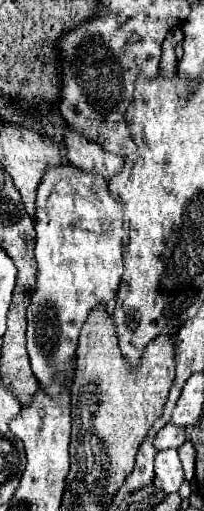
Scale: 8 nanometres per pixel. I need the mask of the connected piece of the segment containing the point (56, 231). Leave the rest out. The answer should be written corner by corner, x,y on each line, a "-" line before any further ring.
71,163
51,165
45,171
43,181
37,189
37,213
35,213
35,261
37,261
37,287
31,295
27,309
27,353
31,369
39,379
39,385
47,395
57,397
65,379
65,371
71,365
77,349
77,337
89,311
99,303
111,305
113,295
123,275
121,261
121,235
123,235
123,213
121,205
111,197
109,183
97,173
83,173

